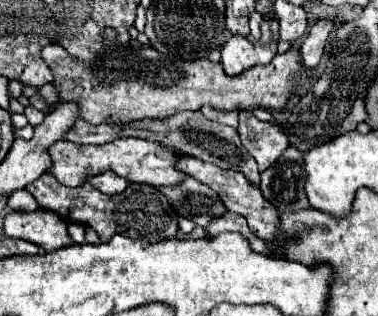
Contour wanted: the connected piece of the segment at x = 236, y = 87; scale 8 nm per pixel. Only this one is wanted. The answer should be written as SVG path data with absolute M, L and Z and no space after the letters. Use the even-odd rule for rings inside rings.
M53 43L43 47L43 61L53 71L53 85L57 89L57 103L45 101L41 95L29 97L29 103L47 113L59 103L77 103L79 117L91 125L123 123L137 119L163 119L179 111L199 111L203 105L211 105L217 111L233 109L281 109L293 95L293 89L311 79L311 73L303 67L297 47L283 55L275 55L271 63L257 65L243 71L237 77L229 77L221 63L209 59L181 61L171 59L145 45L135 49L131 45L105 47L91 63L77 61L61 45Z

